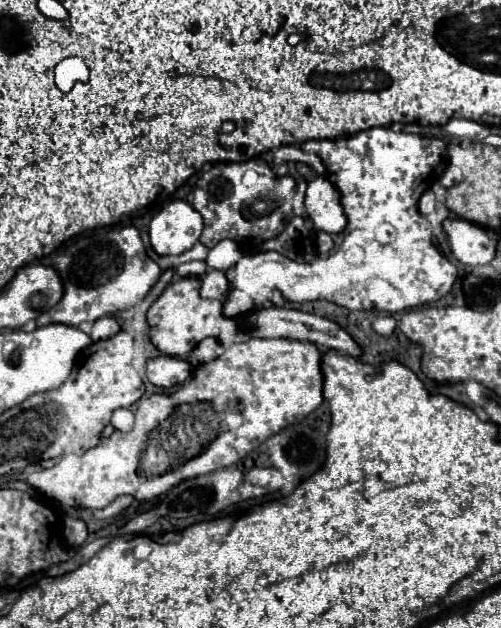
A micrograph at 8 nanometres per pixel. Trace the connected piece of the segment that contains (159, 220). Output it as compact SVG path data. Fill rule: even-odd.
M173 201L151 219L151 247L159 255L181 255L195 245L203 217L185 201Z

